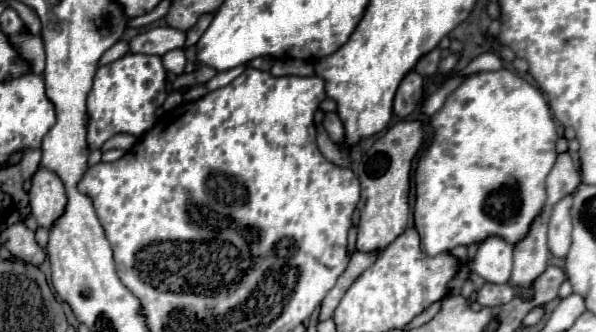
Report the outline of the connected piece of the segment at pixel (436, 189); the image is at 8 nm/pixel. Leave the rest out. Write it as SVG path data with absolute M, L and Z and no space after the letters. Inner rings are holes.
M508 69L474 73L446 97L444 107L432 115L430 125L434 129L432 143L420 155L414 175L414 225L420 233L422 251L436 257L458 245L482 243L488 237L500 237L510 245L520 243L544 209L546 177L558 155L558 133L542 91Z

